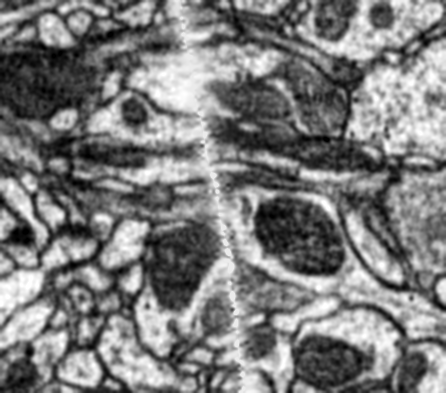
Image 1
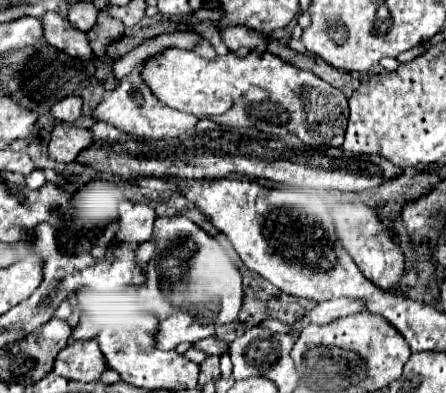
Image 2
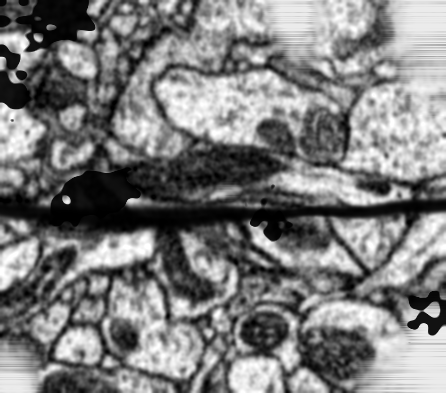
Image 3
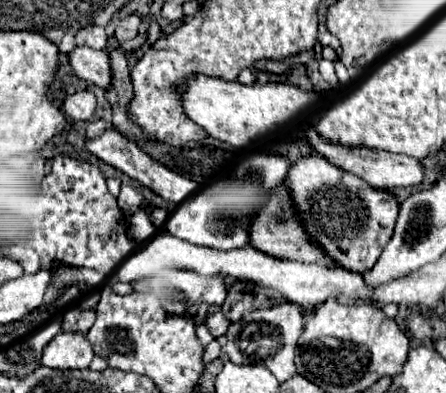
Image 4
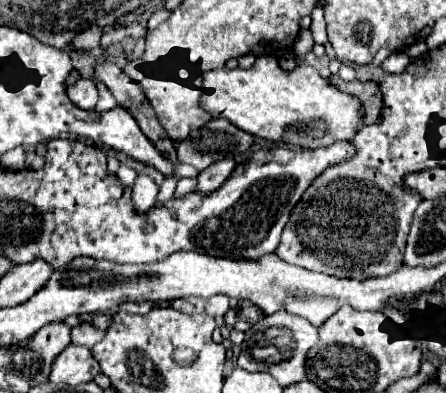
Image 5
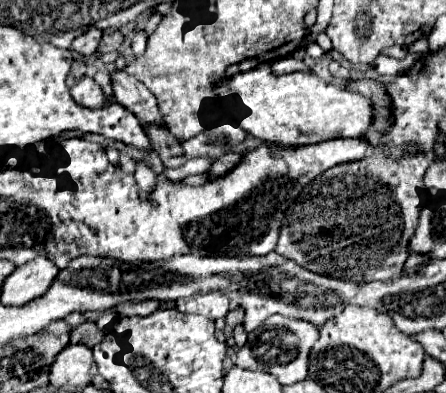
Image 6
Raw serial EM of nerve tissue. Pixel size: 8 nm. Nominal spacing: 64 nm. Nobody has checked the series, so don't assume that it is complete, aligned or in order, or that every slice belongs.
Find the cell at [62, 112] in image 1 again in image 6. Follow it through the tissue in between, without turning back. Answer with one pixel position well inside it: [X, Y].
[86, 92]

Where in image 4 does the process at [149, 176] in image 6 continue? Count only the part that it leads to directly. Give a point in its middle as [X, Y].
[140, 228]

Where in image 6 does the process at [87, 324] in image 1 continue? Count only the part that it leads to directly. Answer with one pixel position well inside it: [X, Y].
[86, 334]

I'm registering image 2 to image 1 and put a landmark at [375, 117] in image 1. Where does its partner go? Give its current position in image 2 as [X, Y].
[376, 125]

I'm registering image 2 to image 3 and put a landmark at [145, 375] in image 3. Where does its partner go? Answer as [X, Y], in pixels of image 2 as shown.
[144, 389]

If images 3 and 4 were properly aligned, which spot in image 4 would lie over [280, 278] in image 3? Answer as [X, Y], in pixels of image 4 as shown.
[271, 282]

